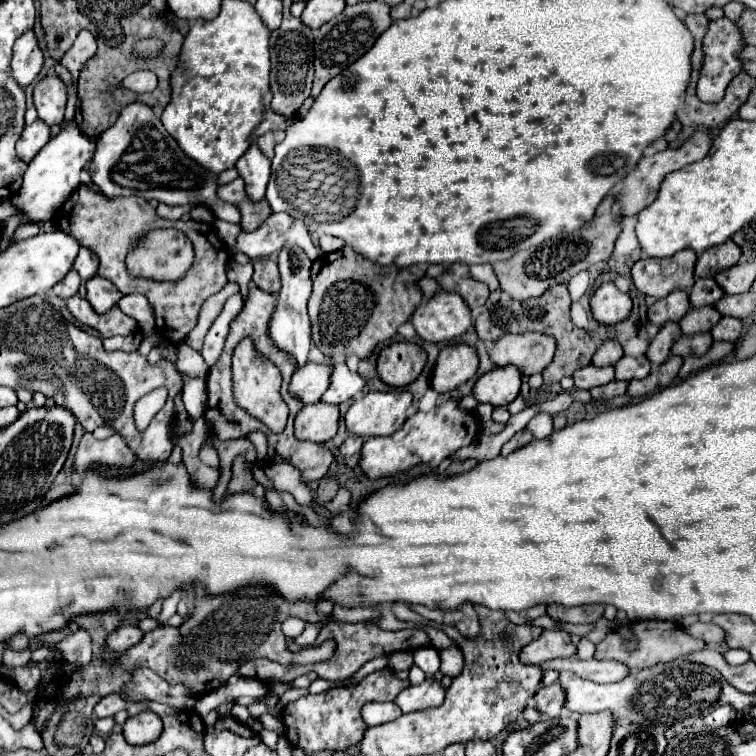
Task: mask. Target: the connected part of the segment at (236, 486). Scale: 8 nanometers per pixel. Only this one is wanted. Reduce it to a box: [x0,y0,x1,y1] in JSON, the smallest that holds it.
[224,458,270,508]

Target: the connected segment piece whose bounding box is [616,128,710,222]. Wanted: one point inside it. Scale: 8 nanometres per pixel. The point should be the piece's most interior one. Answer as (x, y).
(640, 188)

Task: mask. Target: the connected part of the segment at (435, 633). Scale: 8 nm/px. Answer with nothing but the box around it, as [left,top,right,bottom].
[424,627,456,650]

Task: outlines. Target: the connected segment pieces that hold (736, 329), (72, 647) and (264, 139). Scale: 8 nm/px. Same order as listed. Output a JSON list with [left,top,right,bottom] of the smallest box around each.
[[710,316,742,342],[56,628,92,668],[258,130,284,156]]

